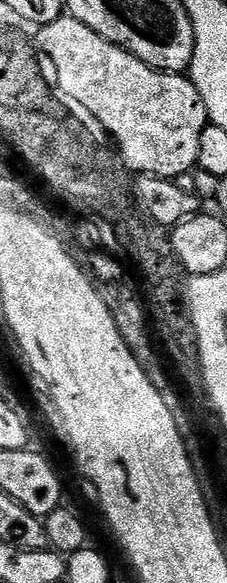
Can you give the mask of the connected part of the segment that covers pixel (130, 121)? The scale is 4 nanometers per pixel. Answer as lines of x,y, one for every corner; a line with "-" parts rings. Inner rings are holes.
71,17
58,18
52,24
41,26
35,33
34,43
39,54
48,55
56,70
55,86
58,91
60,86
59,94
65,100
73,99
82,110
89,111
116,138
120,146
119,158
129,172
153,175
155,179
174,180
179,174
191,172
197,166
198,145
210,120
206,105
187,74
155,71
118,45
94,33
94,29
82,25
82,21

